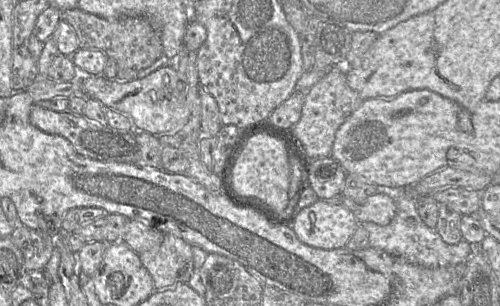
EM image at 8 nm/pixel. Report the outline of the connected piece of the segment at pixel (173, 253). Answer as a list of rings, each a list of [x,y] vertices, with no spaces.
[[[165,234],[158,247],[139,256],[153,279],[155,290],[166,290],[187,283],[193,273],[192,246],[172,234]]]

